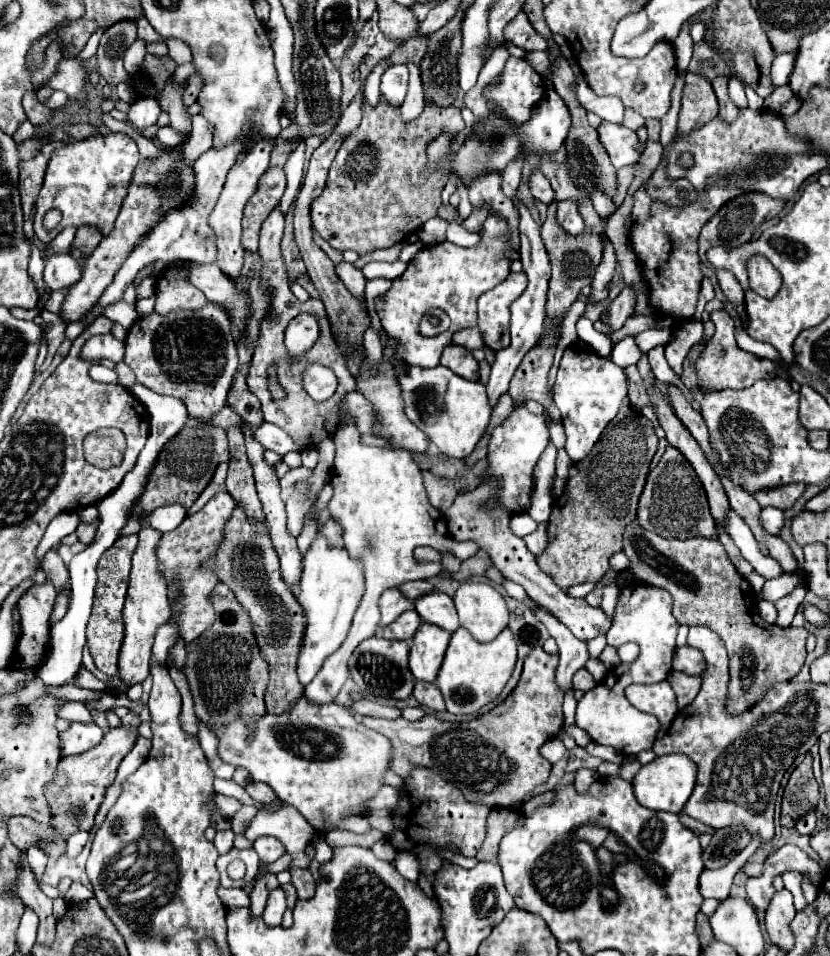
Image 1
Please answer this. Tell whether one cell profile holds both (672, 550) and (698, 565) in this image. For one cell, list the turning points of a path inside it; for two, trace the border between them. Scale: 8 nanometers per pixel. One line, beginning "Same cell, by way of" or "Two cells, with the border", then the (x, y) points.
Same cell, by way of (694, 566)

